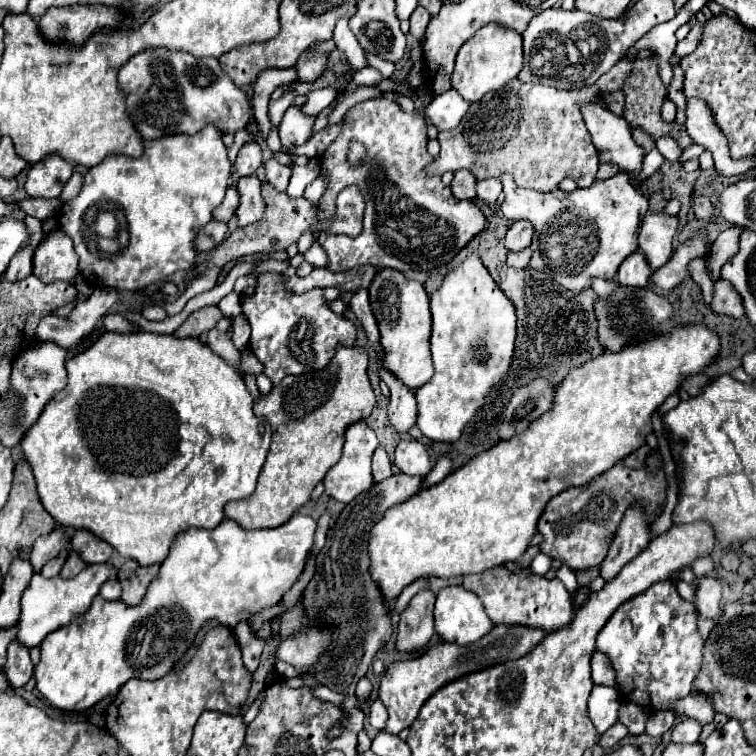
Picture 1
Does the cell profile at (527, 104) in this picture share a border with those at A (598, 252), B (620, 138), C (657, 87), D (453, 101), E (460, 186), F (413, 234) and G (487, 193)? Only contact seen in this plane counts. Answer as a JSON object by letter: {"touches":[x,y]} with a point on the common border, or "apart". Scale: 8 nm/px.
{"A":{"touches":[524,187]},"B":{"touches":[587,128]},"C":{"touches":[627,74]},"D":{"touches":[458,123]},"E":{"touches":[468,170]},"F":{"touches":[430,174]},"G":{"touches":[487,177]}}

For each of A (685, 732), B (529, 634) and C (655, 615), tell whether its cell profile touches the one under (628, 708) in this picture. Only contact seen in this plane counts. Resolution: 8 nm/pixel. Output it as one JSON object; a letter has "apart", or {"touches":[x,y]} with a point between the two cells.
{"A":"apart","B":"apart","C":{"touches":[638,703]}}

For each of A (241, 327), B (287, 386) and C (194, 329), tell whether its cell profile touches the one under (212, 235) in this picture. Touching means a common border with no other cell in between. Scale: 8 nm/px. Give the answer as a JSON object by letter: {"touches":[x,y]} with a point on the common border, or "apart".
{"A":"apart","B":"apart","C":"apart"}

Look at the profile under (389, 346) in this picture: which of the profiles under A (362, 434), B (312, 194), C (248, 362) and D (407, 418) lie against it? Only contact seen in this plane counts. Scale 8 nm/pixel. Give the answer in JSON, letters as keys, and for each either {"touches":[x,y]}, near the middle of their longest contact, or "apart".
{"A":"apart","B":"apart","C":"apart","D":{"touches":[398,379]}}

